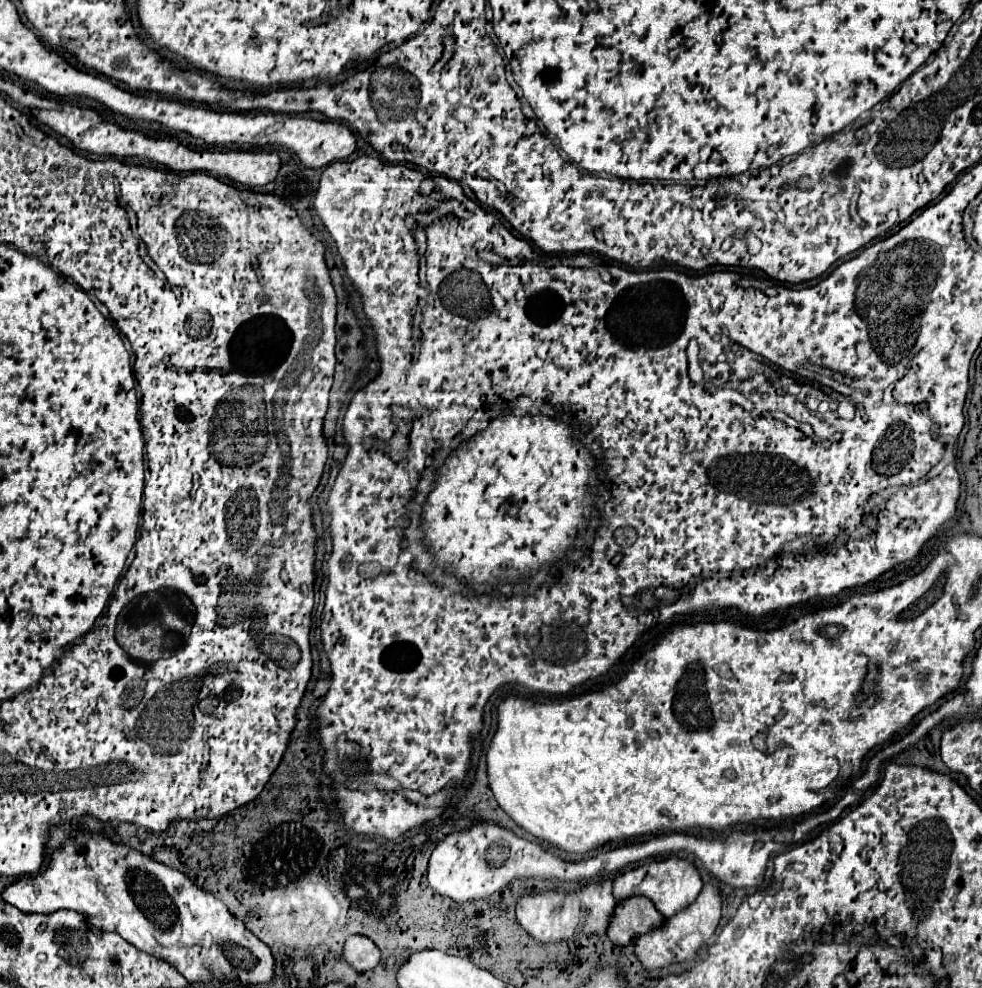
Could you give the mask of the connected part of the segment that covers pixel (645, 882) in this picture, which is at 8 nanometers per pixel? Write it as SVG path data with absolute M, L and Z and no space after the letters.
M671 855L667 859L643 863L639 867L619 873L613 883L613 897L615 897L615 901L621 901L631 895L643 895L643 897L651 899L657 909L661 909L663 917L669 917L673 913L685 909L689 903L693 903L693 899L697 899L701 887L703 887L703 881L701 881L697 867L687 859L679 859L679 857Z

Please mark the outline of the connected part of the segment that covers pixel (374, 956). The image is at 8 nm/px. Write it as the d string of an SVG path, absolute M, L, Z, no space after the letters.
M352 935L345 942L345 959L357 969L357 971L369 971L373 969L379 959L381 953L379 948L373 941L362 935Z

